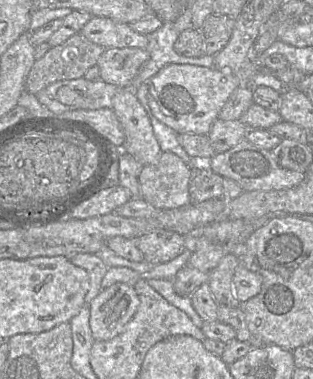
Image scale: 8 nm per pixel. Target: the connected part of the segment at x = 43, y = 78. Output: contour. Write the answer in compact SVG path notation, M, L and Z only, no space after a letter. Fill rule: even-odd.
M80 32L74 34L35 60L25 82L25 91L35 95L56 81L84 77L104 51L105 48L89 41Z

